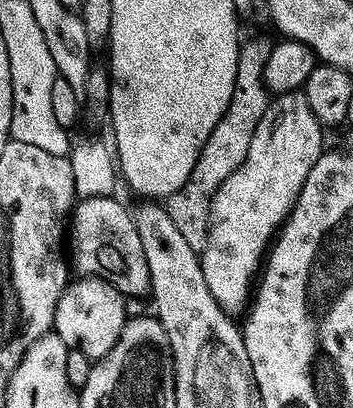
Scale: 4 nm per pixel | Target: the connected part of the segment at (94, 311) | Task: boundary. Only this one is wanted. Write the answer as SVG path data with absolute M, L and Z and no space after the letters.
M85 276L77 279L66 287L59 298L53 328L69 349L78 348L90 361L96 362L105 357L115 346L123 326L127 323L125 316L127 300L114 284L110 284L100 276Z

